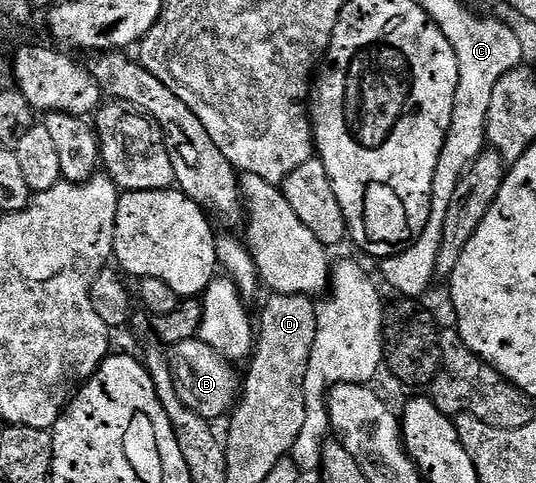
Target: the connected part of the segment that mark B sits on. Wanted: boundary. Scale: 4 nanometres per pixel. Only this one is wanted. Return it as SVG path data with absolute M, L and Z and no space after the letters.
M200 337L175 344L168 351L168 356L179 398L183 400L183 404L187 404L187 408L191 408L191 412L216 420L221 417L224 419L234 409L239 396L238 367L234 363L227 361L219 352L215 352L215 348L201 341Z

